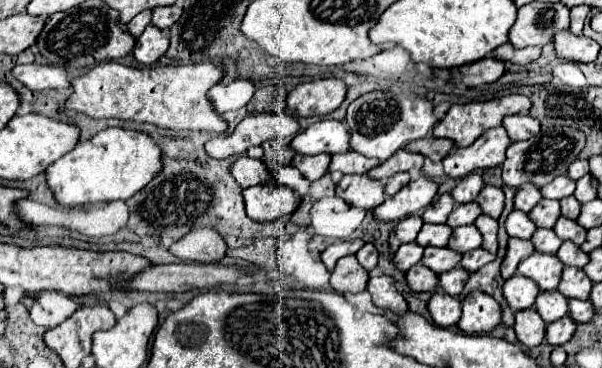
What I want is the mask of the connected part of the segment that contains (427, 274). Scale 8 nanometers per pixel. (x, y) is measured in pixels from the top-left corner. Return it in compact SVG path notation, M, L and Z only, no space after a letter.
M418 263L410 271L406 271L406 281L412 287L412 291L418 291L418 293L434 291L438 287L438 275L422 263Z

